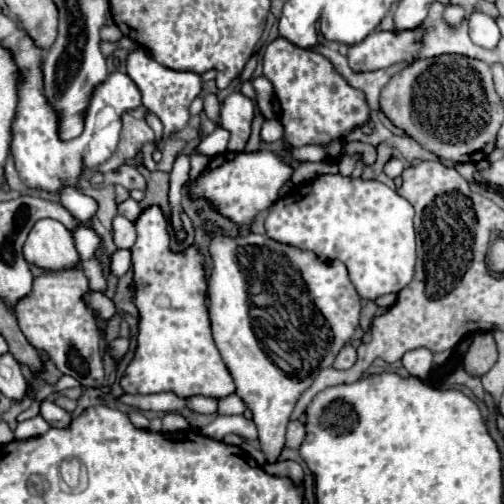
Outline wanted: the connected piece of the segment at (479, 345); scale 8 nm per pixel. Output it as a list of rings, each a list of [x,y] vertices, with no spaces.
[[[479,331],[473,335],[473,343],[471,343],[469,351],[465,353],[463,367],[467,373],[481,377],[495,365],[497,357],[499,357],[499,353],[497,353],[497,343],[493,339],[493,333]]]

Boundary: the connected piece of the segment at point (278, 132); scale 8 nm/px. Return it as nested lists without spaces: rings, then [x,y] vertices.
[[[267,119],[261,127],[261,139],[265,143],[273,143],[273,141],[279,141],[281,137],[283,137],[283,127],[279,119]]]

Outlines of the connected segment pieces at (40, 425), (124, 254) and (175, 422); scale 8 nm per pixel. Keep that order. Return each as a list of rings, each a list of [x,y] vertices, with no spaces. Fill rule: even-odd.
[[[38,415],[34,418],[25,420],[18,424],[14,431],[17,440],[25,440],[45,433],[49,429],[49,424]]]
[[[117,249],[111,255],[111,273],[125,275],[129,271],[129,249]]]
[[[167,413],[167,415],[163,417],[163,431],[165,431],[165,433],[183,431],[183,429],[187,429],[187,427],[189,427],[189,423],[187,423],[185,417],[179,415],[179,413]]]

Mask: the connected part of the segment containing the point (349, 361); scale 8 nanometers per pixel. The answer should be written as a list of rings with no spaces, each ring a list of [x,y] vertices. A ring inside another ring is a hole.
[[[345,345],[345,347],[339,351],[339,355],[337,355],[335,363],[333,363],[333,369],[351,369],[355,361],[357,361],[355,349],[353,349],[351,345]]]

